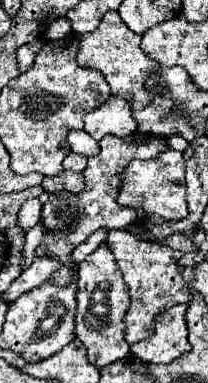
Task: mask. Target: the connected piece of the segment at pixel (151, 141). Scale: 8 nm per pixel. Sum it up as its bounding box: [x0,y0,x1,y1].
[37,134,169,286]

